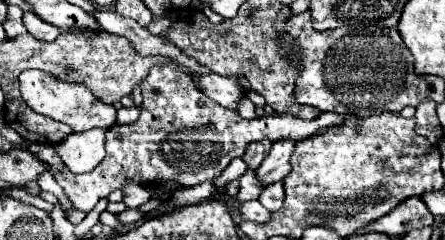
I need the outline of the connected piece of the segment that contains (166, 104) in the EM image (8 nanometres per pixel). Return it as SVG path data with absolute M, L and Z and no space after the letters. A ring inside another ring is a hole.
M154 66L140 88L144 96L140 118L132 124L108 128L104 160L88 174L74 174L66 168L56 174L56 182L64 188L74 208L90 212L100 198L106 198L110 192L122 188L128 178L144 186L158 184L168 178L180 182L182 186L196 186L218 178L230 160L244 156L248 144L256 140L304 140L316 134L316 130L324 130L324 126L340 126L344 122L344 116L334 112L322 112L314 120L302 120L294 114L278 112L246 120L236 110L224 108L202 94L188 74L168 66Z

